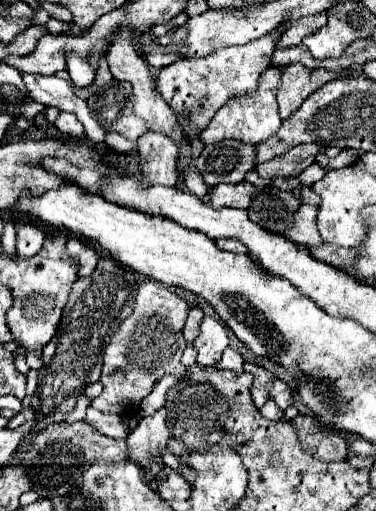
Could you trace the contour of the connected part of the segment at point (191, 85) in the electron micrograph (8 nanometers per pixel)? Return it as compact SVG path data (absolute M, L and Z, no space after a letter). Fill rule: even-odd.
M274 29L272 33L250 41L246 45L236 45L236 47L226 47L218 49L206 57L200 59L180 59L168 67L164 67L158 75L158 93L166 103L176 109L178 113L190 115L190 123L202 131L208 127L216 111L226 105L228 99L232 99L238 93L254 91L258 85L258 77L270 67L272 53L276 49L276 41L280 39L282 31ZM202 105L202 107L200 107Z

